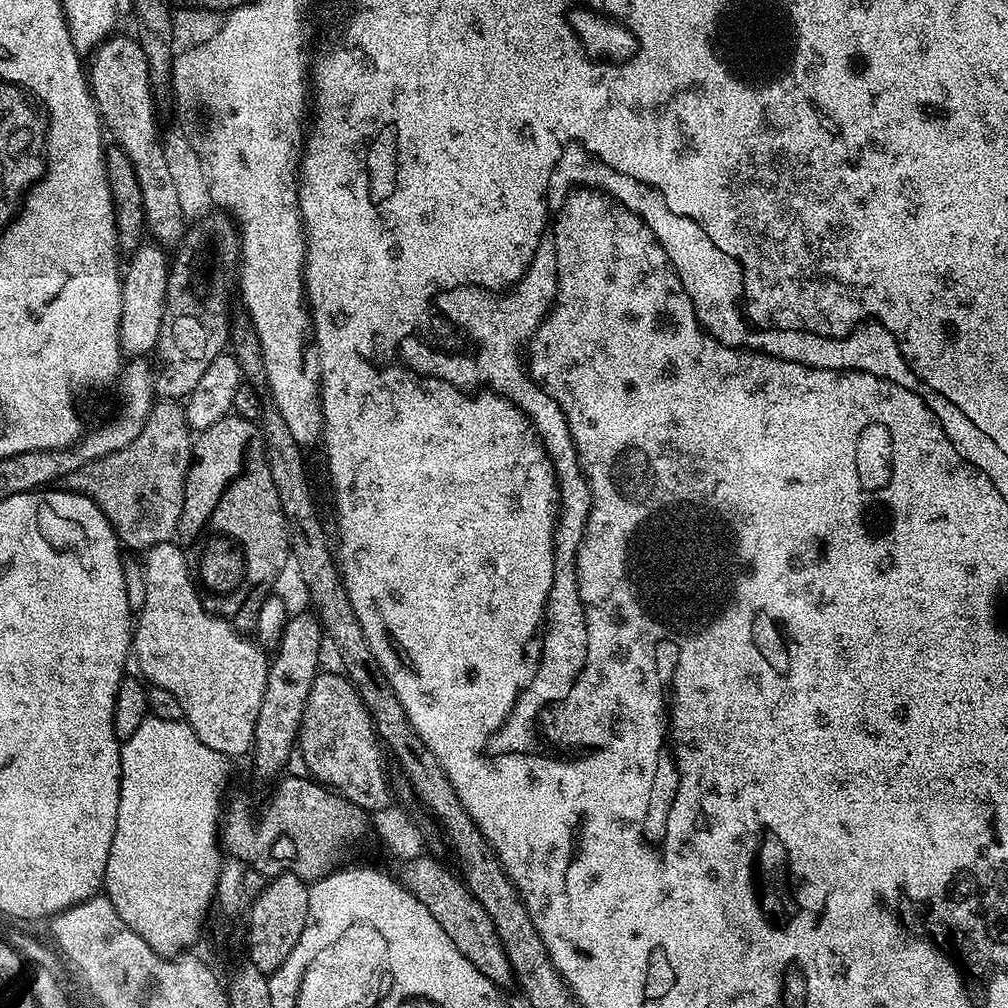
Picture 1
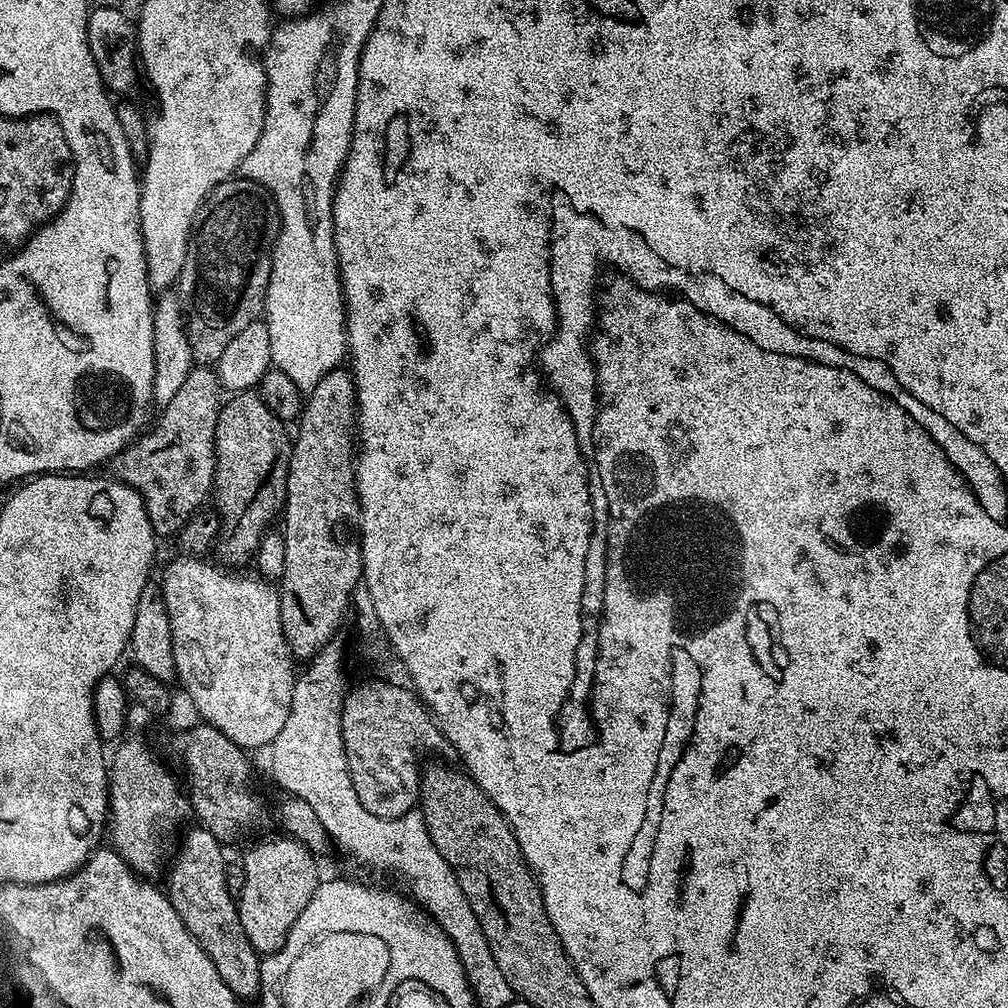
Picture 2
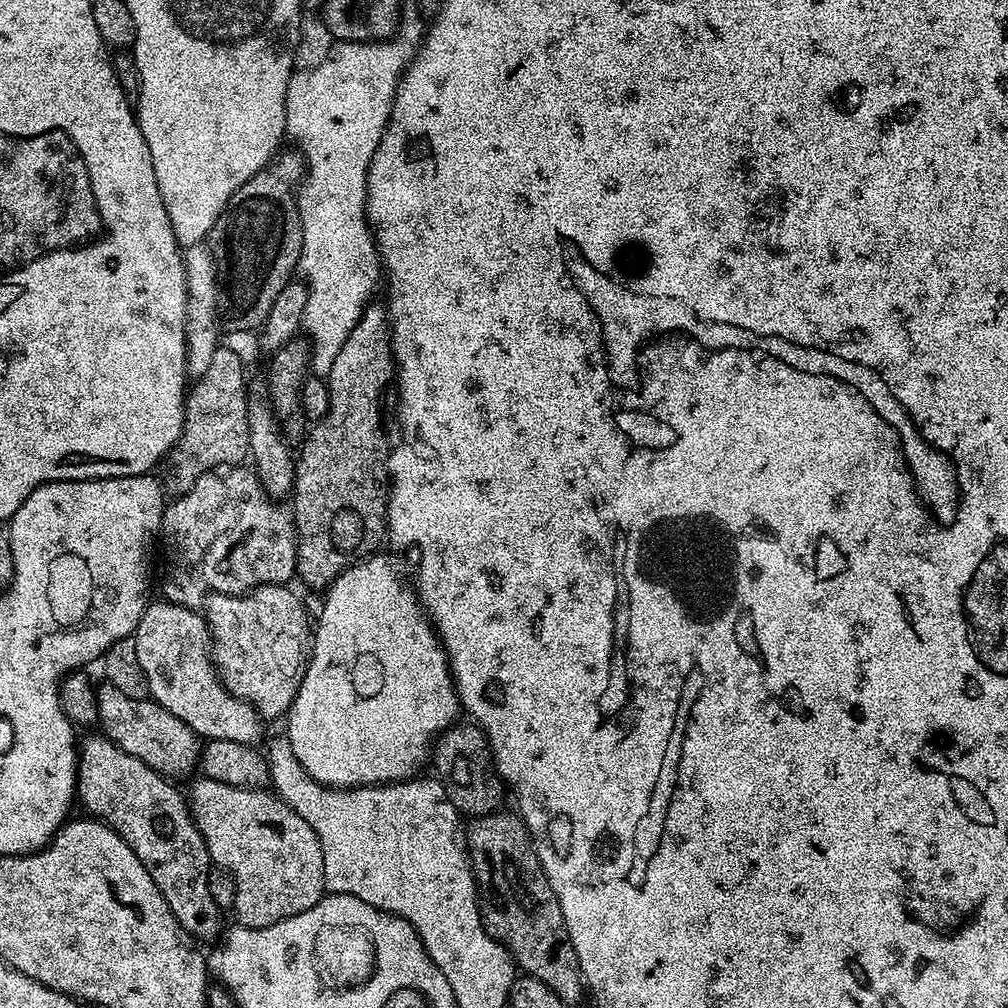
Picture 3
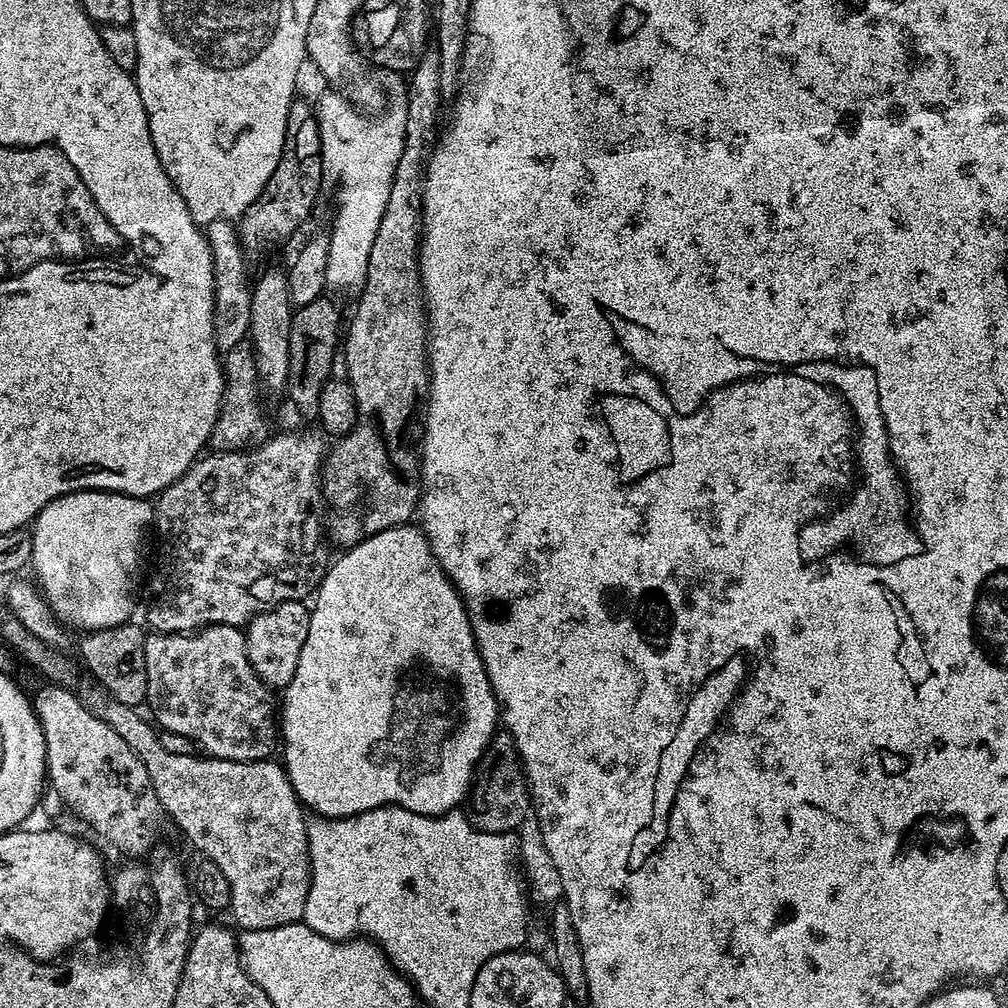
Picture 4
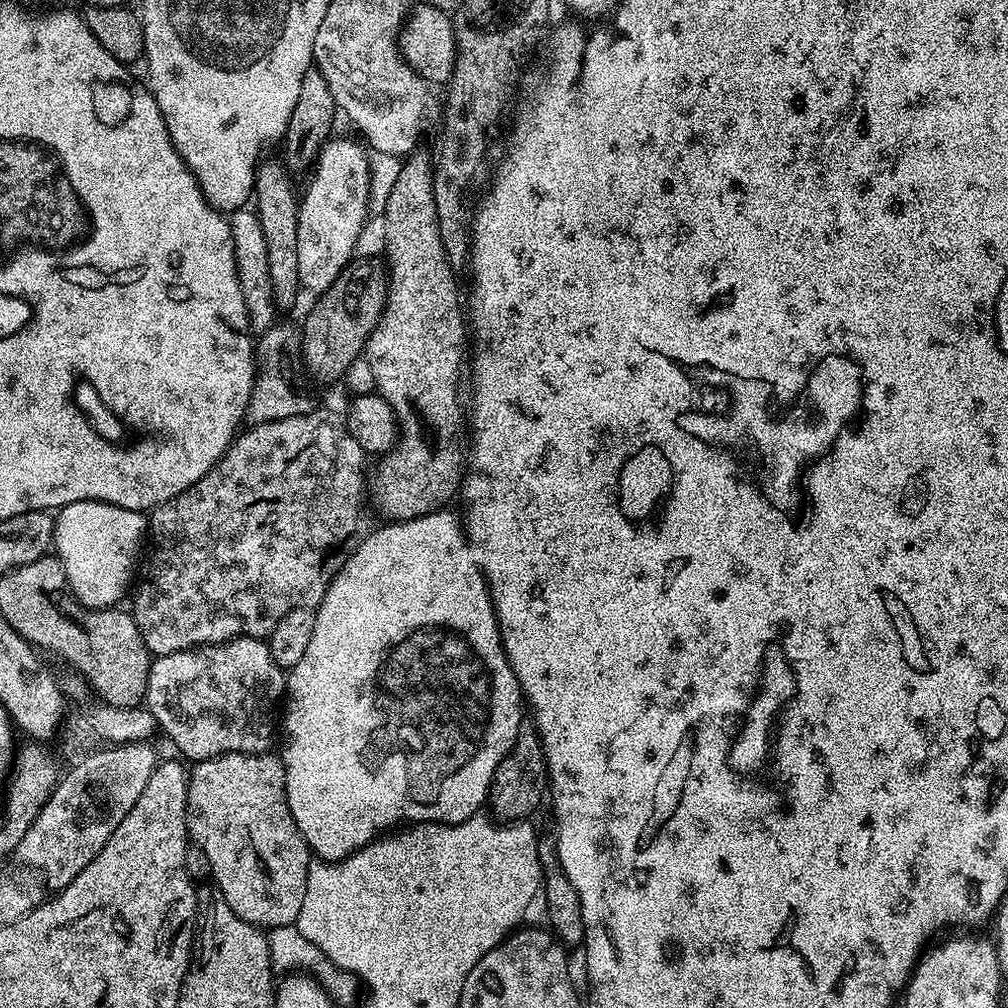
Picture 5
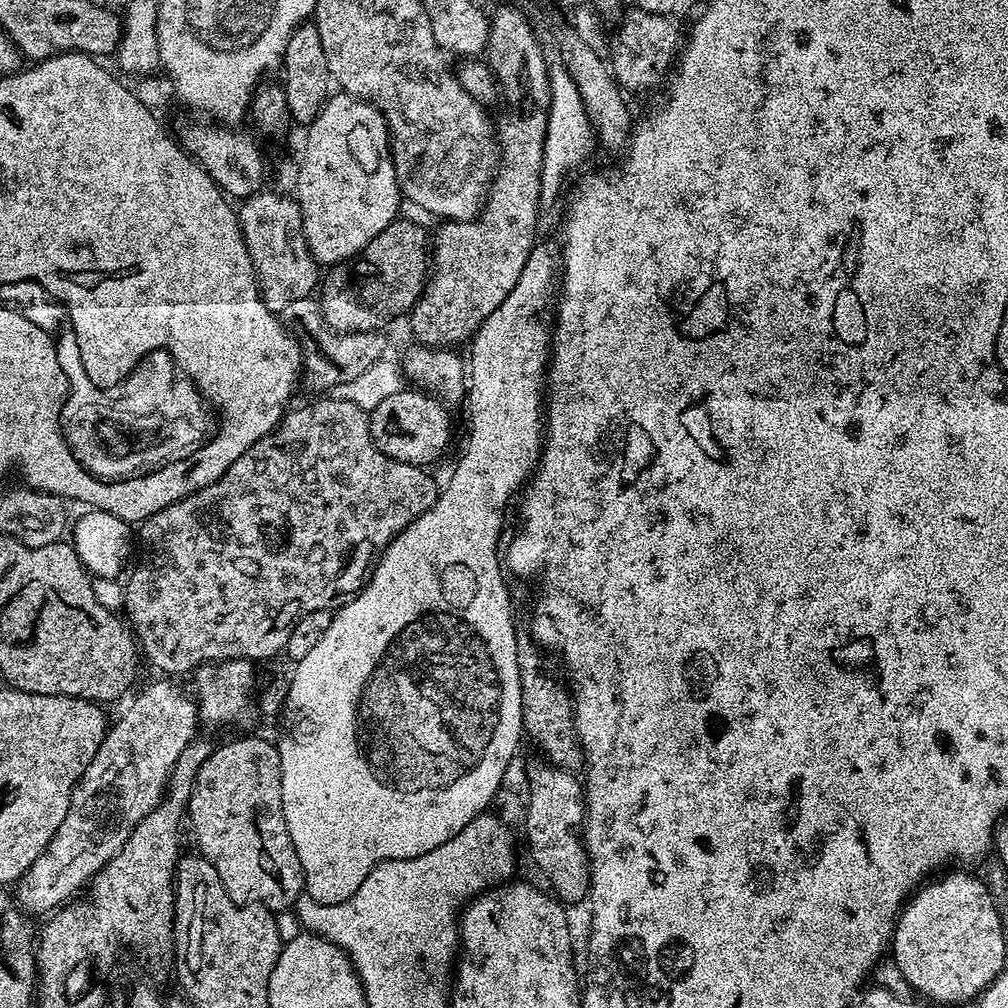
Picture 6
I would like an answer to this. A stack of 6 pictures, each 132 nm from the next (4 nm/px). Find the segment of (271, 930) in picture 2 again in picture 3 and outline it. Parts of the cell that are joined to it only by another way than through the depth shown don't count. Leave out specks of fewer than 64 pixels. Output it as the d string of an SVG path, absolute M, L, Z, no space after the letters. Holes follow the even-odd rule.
M199 779L186 792L187 804L193 822L205 839L211 863L232 873L236 883L234 913L243 927L274 926L274 922L282 922L294 914L302 914L302 910L310 910L310 906L325 896L322 846L318 842L318 834L314 834L306 818L298 815L285 800L267 787L244 787L214 779Z

